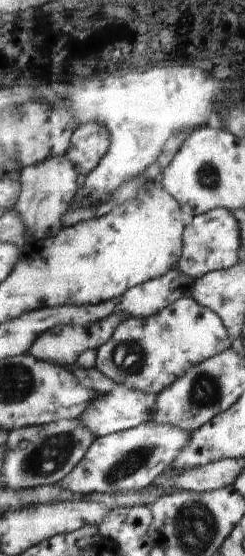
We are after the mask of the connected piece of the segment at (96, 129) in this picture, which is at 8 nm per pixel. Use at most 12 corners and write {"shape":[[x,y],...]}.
{"shape":[[89,122],[70,132],[67,159],[79,185],[110,146],[104,125]]}

